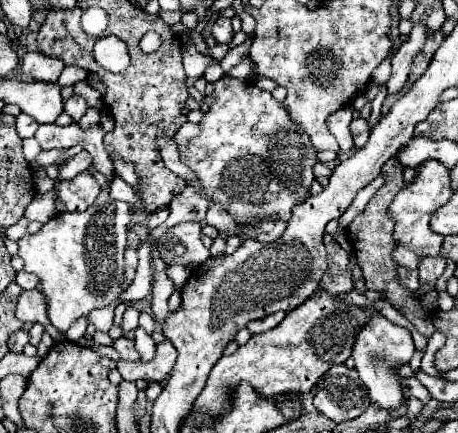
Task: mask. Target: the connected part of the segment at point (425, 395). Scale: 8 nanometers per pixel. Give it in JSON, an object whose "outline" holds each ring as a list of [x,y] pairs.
{"outline":[[[415,377],[401,379],[401,385],[403,385],[403,395],[405,395],[405,397],[417,397],[421,403],[431,401],[431,393],[429,393]]]}

